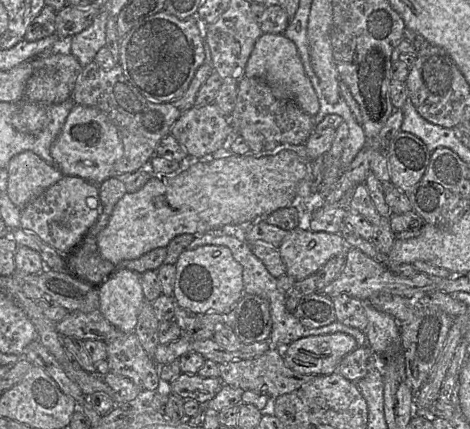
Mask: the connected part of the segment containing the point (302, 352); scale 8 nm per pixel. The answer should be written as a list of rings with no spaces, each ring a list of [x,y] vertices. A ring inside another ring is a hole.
[[[336,332],[300,338],[282,351],[287,366],[296,372],[330,375],[336,372],[341,360],[356,347],[353,336]]]

